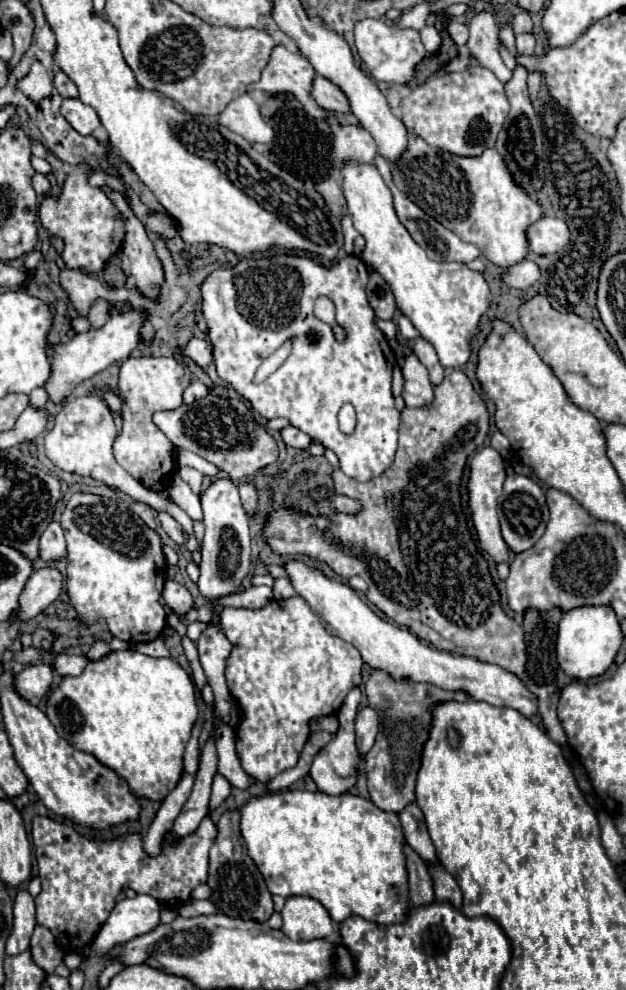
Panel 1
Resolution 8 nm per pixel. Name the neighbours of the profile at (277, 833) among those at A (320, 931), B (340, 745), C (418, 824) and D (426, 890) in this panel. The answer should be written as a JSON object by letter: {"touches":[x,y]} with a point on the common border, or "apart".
{"A":{"touches":[318,902]},"B":{"touches":[331,794]},"C":{"touches":[401,827]},"D":{"touches":[406,872]}}

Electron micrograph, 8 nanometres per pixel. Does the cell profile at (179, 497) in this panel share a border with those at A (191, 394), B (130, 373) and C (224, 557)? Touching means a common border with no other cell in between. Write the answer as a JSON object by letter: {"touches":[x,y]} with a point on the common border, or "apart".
{"A":"apart","B":{"touches":[170,478]},"C":{"touches":[201,507]}}

